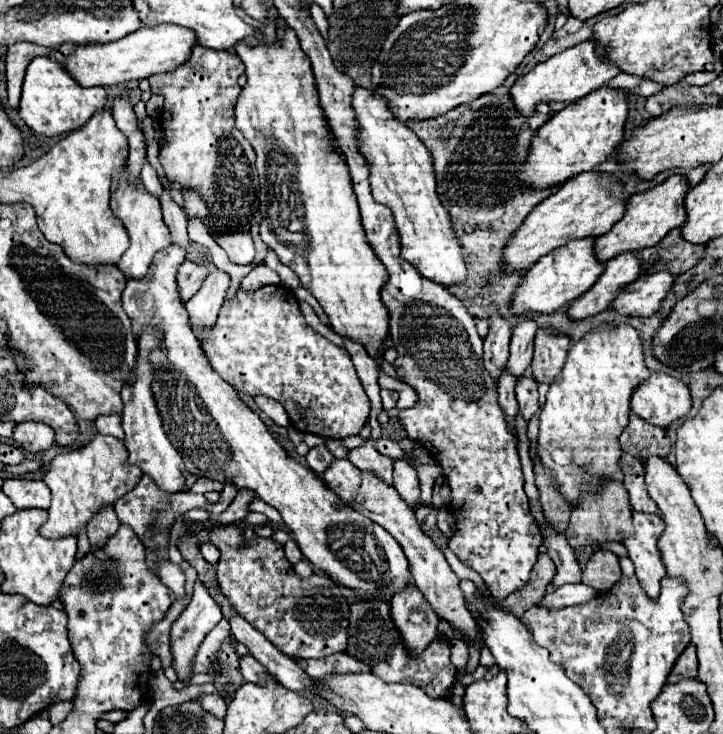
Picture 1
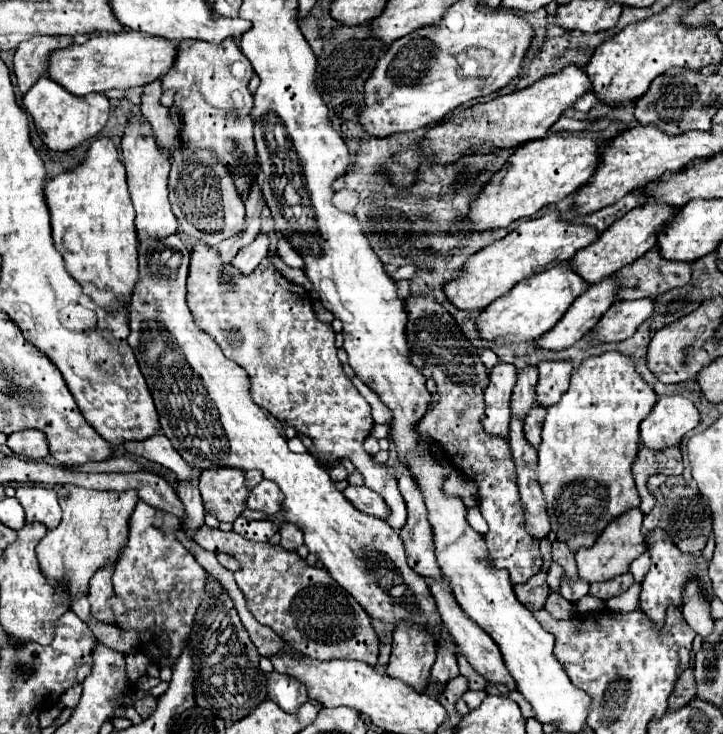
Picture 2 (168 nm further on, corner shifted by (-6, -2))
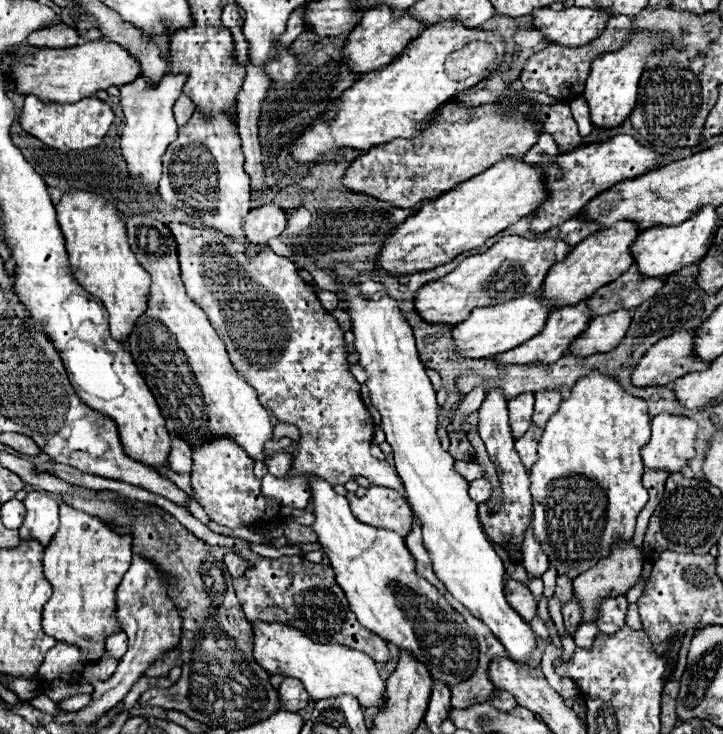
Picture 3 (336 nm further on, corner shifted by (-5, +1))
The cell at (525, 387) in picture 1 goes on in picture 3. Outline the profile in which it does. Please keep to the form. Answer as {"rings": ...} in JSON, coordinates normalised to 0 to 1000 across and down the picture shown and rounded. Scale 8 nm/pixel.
{"rings":[[[734,578],[732,586],[721,597],[712,599],[712,610],[729,640],[743,629],[743,602],[746,602],[748,591],[751,591],[751,583],[746,583],[743,578]]]}

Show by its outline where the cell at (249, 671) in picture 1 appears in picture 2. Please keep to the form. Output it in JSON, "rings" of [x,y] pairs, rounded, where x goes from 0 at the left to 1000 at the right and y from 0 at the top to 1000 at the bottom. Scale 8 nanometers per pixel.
{"rings":[[[379,914],[371,920],[371,952],[376,952],[396,971],[407,971],[426,955],[426,947],[418,931]]]}

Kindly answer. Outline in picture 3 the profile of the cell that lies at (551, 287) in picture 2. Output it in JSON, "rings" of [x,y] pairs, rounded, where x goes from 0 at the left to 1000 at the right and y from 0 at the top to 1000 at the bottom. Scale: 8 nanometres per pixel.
{"rings":[[[748,398],[726,401],[712,409],[701,409],[696,414],[679,414],[679,417],[660,420],[643,439],[627,447],[632,480],[643,488],[679,488],[682,482],[701,480],[729,466],[732,460],[743,458],[751,450],[759,428],[762,428],[762,420],[751,417]]]}

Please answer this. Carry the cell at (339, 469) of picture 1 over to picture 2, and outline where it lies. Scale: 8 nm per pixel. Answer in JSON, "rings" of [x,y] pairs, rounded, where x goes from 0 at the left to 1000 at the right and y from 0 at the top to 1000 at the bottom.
{"rings":[[[484,661],[479,669],[476,669],[476,677],[495,693],[495,696],[501,696],[501,699],[506,699],[506,702],[515,702],[515,704],[523,704],[523,707],[537,707],[537,702],[539,702],[539,693],[534,691],[534,683],[523,674],[523,672],[517,672],[517,669],[512,669],[509,663],[490,663],[490,661]]]}

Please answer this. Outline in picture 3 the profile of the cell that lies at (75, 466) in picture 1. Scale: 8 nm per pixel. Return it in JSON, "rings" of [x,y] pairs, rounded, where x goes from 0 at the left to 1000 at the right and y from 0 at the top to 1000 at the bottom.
{"rings":[[[84,687],[84,717],[79,728],[71,733],[71,738],[62,744],[62,757],[59,757],[59,779],[62,787],[73,798],[73,812],[59,828],[59,858],[62,864],[73,866],[76,872],[87,875],[101,875],[107,877],[118,891],[120,899],[134,902],[145,886],[145,866],[151,861],[162,861],[167,853],[162,850],[156,834],[156,801],[167,793],[167,785],[176,779],[181,768],[181,730],[178,728],[165,728],[156,714],[123,703],[118,698],[104,695],[95,687]]]}

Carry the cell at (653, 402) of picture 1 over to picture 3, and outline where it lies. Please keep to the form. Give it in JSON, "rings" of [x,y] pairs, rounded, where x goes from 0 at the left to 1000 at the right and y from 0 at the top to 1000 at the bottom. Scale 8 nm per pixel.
{"rings":[[[914,561],[903,569],[900,578],[903,589],[900,589],[900,599],[887,610],[887,621],[892,635],[906,638],[906,640],[923,640],[923,643],[939,643],[939,638],[961,621],[961,591],[964,591],[964,575],[953,567],[942,567],[942,564],[925,564],[925,561]]]}

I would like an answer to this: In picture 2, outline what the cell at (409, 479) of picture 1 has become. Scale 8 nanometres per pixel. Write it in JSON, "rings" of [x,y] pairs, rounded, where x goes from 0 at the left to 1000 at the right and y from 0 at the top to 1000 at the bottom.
{"rings":[[[556,647],[550,653],[556,677],[564,691],[562,715],[550,723],[559,743],[564,770],[584,786],[595,786],[609,792],[611,781],[600,759],[600,740],[598,740],[598,718],[592,713],[592,696],[586,688],[586,677],[578,669],[575,655],[567,647]]]}

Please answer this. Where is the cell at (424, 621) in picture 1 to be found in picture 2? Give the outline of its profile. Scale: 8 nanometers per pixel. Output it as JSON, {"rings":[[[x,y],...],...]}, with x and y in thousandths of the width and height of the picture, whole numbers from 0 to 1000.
{"rings":[[[564,849],[545,857],[542,892],[537,903],[537,922],[553,925],[573,941],[589,941],[595,911],[603,901],[603,879],[592,860]]]}

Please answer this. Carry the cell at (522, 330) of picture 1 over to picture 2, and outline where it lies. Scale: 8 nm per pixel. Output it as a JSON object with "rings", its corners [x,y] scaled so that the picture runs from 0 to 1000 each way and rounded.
{"rings":[[[728,500],[716,508],[716,519],[708,533],[708,565],[716,565],[716,571],[725,571],[730,560],[741,552],[741,522],[744,522],[741,500]]]}

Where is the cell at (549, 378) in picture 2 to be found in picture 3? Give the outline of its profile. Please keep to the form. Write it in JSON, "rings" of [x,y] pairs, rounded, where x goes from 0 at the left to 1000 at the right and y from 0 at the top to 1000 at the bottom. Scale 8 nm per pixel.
{"rings":[[[748,531],[740,540],[740,561],[737,561],[737,575],[743,580],[754,580],[759,567],[770,559],[770,550],[776,548],[776,531]]]}

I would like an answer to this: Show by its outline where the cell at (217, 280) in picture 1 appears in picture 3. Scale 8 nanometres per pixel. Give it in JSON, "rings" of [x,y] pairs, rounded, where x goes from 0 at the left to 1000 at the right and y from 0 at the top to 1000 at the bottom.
{"rings":[[[367,278],[344,289],[336,302],[339,322],[347,330],[372,330],[375,324],[386,322],[397,308],[394,286],[380,278]]]}

